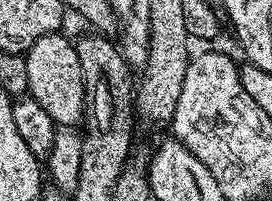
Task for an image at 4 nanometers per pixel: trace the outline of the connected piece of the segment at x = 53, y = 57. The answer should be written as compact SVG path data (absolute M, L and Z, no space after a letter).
M57 31L42 35L24 54L27 96L38 99L46 115L54 119L57 127L76 127L81 124L84 115L84 76L75 44L71 40L67 41L62 34Z

